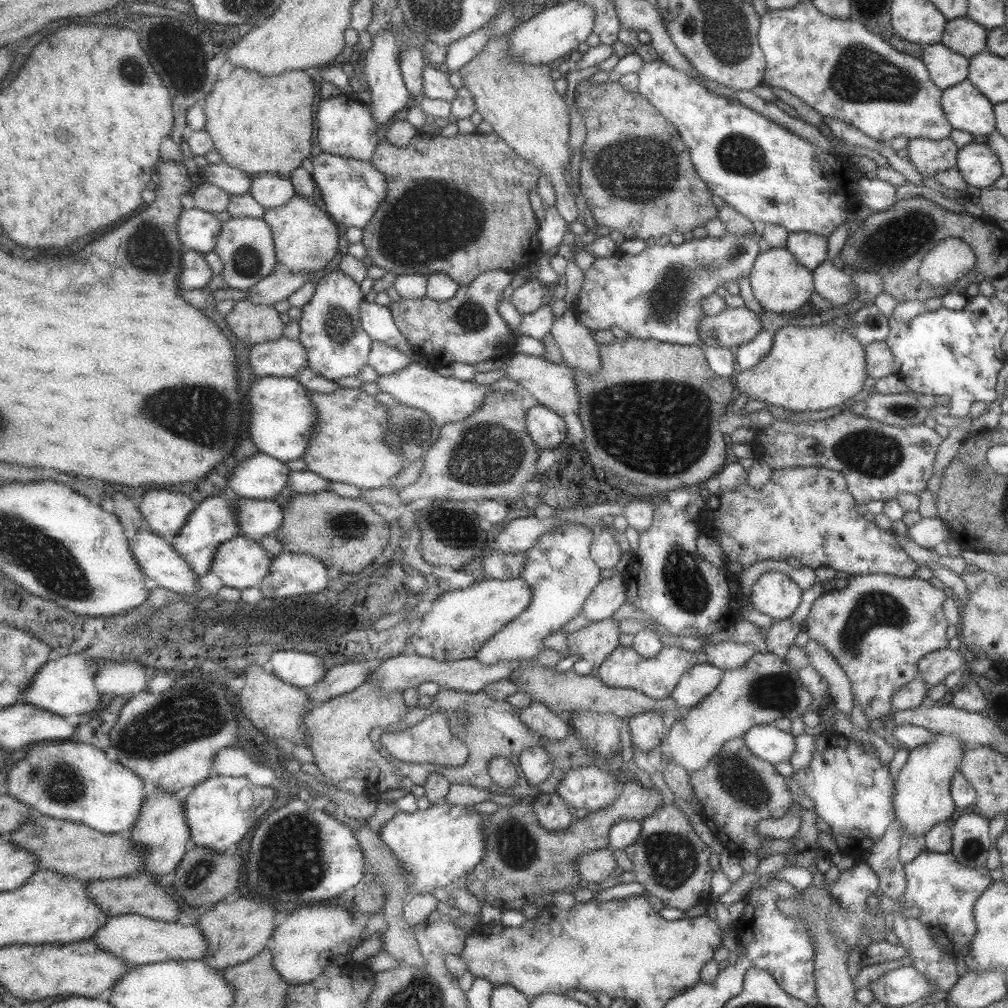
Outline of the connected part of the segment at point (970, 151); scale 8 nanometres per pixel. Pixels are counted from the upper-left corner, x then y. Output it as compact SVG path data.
M973 140L957 149L955 167L967 185L979 190L990 188L1002 176L997 155L986 144Z

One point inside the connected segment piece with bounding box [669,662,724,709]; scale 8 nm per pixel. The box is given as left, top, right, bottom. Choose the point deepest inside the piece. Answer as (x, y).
(696, 682)

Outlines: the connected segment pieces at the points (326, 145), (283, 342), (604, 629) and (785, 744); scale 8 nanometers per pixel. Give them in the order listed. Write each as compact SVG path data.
M339 93L337 96L322 98L315 112L317 132L315 138L321 152L369 161L379 138L376 137L376 124L369 114L369 107L354 96Z
M279 337L249 346L247 364L256 377L293 377L306 366L306 352L295 339Z
M611 618L590 622L585 628L567 633L568 655L579 655L581 659L599 666L607 655L619 646L617 623Z
M773 724L753 725L742 739L757 758L775 764L788 760L794 749L794 736L779 730Z

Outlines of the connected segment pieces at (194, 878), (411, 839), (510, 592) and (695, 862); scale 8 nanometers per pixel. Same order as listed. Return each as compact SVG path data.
M192 846L187 848L186 853L182 856L178 868L175 870L175 878L173 878L170 886L171 893L175 898L183 900L183 905L198 908L201 905L211 904L222 901L223 896L237 890L237 876L239 876L239 868L241 868L241 858L239 856L231 856L231 858L223 858L221 854L215 854L214 850L205 848L204 846Z
M446 802L431 804L424 810L417 809L415 812L396 813L377 831L380 840L394 854L403 871L409 873L409 894L413 896L418 893L429 894L435 888L446 888L458 881L459 878L465 878L473 867L481 862L484 848L482 834L480 831L480 818L482 813L470 810L469 806L451 806Z
M484 578L465 589L443 591L413 626L407 642L414 646L414 654L437 662L474 658L487 637L517 617L530 600L531 590L520 578Z
M665 801L639 821L639 836L624 848L631 861L634 882L643 886L647 896L659 899L662 907L685 912L705 902L709 898L713 872L708 860L710 849L695 835L685 813Z

